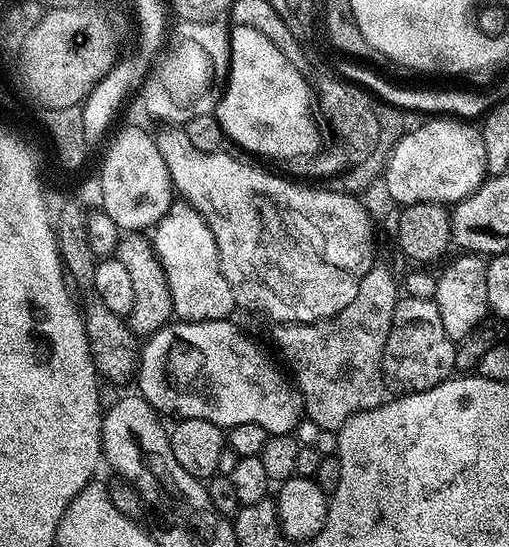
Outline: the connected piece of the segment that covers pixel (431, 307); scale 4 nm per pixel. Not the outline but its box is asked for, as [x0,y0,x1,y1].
[380,296,456,394]

